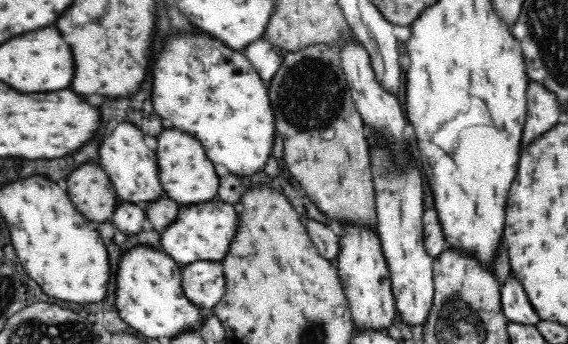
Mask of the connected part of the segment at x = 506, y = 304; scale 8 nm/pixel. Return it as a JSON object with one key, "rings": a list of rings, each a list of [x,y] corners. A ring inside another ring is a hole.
{"rings":[[[513,274],[507,283],[501,287],[501,307],[507,322],[515,325],[537,327],[540,323],[539,315],[531,307],[523,287],[513,279]]]}

